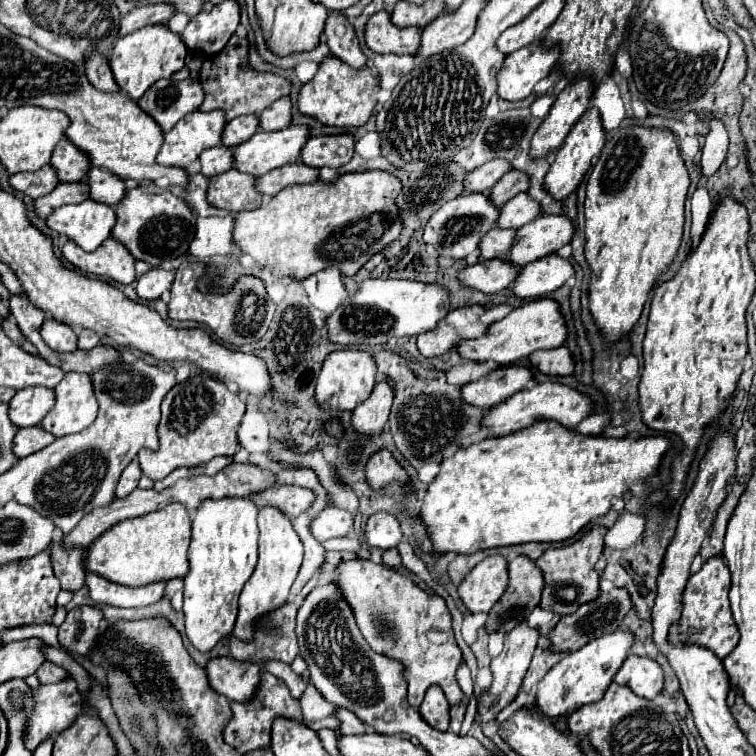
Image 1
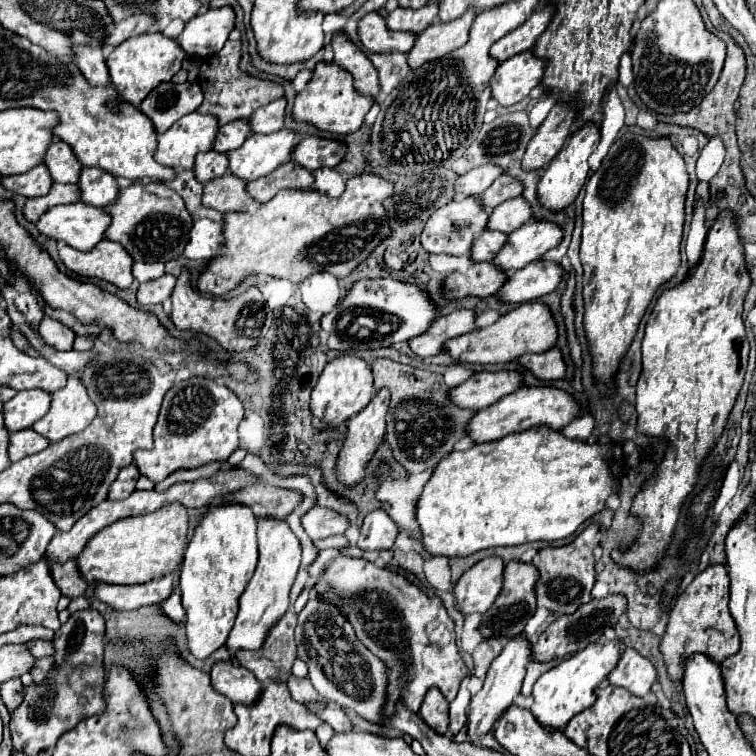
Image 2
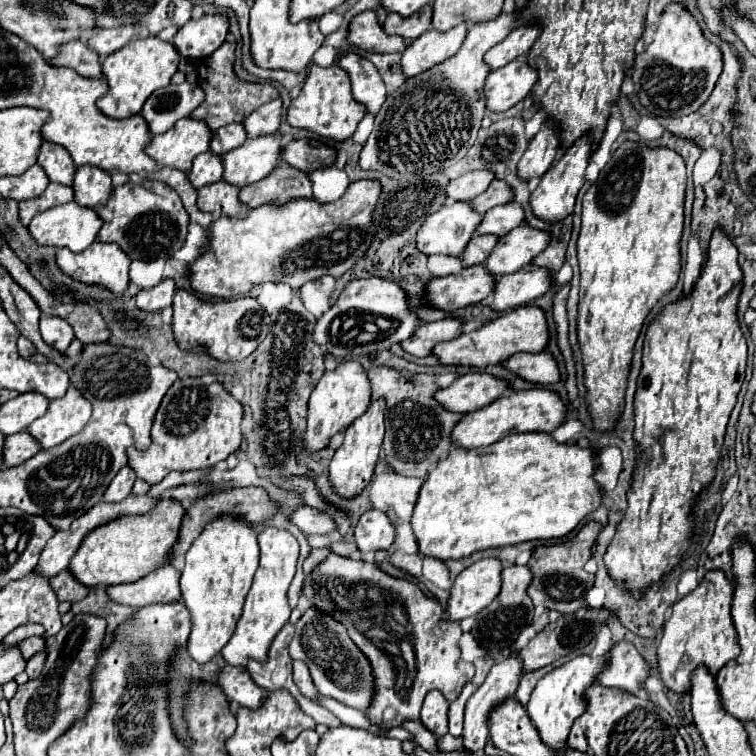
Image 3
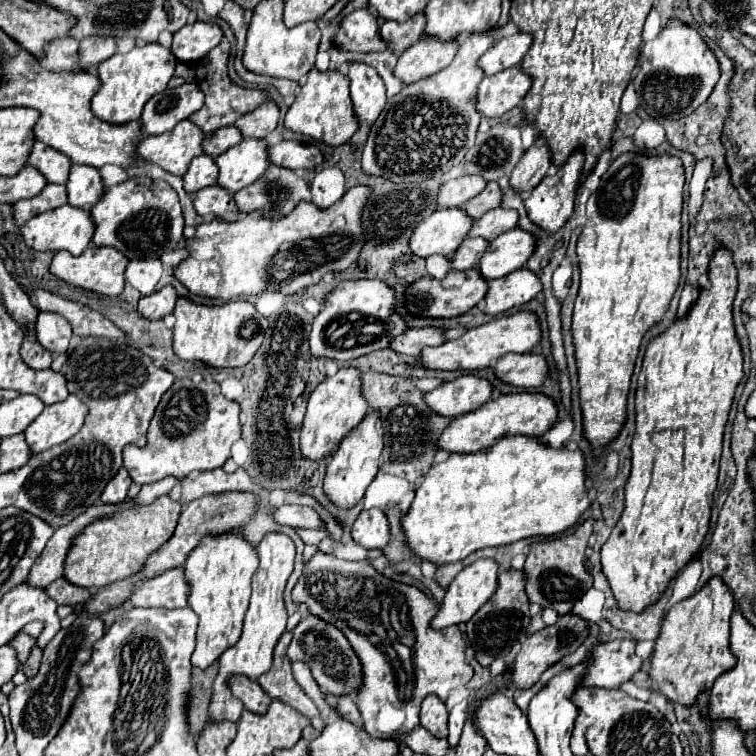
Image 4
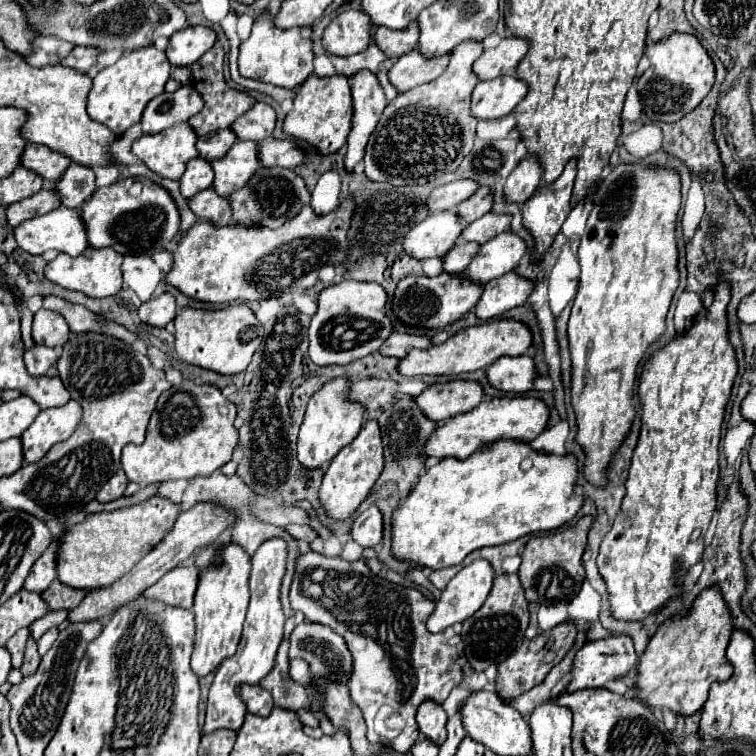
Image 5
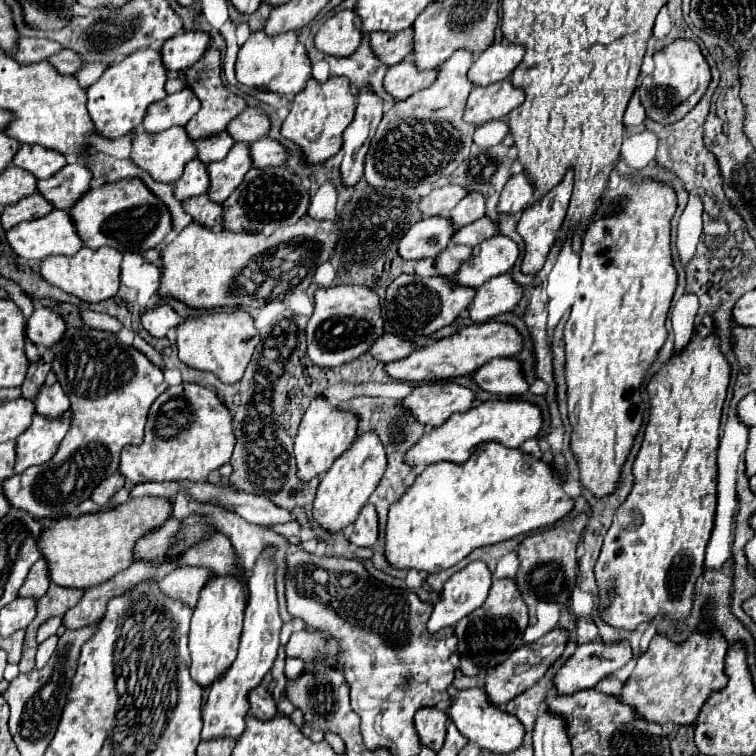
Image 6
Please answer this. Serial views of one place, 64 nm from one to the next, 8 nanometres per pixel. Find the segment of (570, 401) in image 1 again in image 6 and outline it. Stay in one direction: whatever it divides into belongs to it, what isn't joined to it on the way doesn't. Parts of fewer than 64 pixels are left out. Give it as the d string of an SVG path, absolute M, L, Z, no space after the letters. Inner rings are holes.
M488 400L480 402L474 408L470 408L464 414L454 414L450 420L446 420L442 426L436 426L420 438L416 446L410 448L406 454L406 462L412 466L426 466L442 460L450 462L466 462L476 446L486 442L502 442L504 446L518 448L526 440L536 438L542 428L542 410L526 400Z

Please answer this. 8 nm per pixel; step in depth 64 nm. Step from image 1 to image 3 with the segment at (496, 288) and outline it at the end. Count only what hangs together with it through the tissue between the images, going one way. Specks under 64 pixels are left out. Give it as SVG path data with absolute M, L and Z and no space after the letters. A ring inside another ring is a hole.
M476 264L462 270L460 274L430 280L426 298L434 308L452 312L456 308L486 300L490 290L494 290L494 278L482 270L482 264Z

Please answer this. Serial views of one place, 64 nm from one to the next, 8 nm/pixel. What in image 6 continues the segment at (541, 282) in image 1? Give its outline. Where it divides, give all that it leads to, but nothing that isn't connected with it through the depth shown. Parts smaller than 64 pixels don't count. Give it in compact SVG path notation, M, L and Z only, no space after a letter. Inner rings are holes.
M510 272L498 278L492 278L490 282L478 286L476 298L468 306L470 318L480 324L502 312L510 312L520 302L522 294L524 294L524 288L514 282Z

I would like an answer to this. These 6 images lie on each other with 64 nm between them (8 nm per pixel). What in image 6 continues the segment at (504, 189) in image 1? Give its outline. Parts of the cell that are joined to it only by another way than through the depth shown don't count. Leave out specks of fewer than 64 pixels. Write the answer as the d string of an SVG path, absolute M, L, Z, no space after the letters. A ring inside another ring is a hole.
M470 192L466 198L460 200L460 204L448 216L452 218L454 226L460 228L460 226L470 224L470 222L474 222L474 220L484 216L484 210L486 210L484 202L486 202L486 198L482 198L482 194Z

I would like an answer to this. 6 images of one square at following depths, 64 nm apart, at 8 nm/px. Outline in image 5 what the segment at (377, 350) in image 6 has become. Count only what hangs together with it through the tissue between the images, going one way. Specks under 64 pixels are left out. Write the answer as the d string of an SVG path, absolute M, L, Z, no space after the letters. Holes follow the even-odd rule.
M390 334L388 340L382 344L380 352L386 356L396 356L404 358L410 348L430 348L432 340L428 336L418 336L418 334Z

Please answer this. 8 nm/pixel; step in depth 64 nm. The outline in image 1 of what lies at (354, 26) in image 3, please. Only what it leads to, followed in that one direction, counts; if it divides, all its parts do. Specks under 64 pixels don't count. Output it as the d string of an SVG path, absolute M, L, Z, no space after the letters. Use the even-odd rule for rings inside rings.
M388 12L374 14L366 24L366 44L374 52L416 54L422 40L422 28L392 26Z

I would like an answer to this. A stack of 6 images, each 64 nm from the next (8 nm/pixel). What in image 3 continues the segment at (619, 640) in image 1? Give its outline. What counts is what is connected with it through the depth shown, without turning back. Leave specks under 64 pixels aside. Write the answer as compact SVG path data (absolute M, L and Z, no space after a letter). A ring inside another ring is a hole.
M580 654L580 656L572 658L570 662L558 666L556 670L544 674L538 680L526 710L528 710L528 716L532 718L534 726L538 728L542 740L550 748L560 750L566 744L572 722L586 710L586 690L588 690L588 686L592 686L596 682L598 674L606 668L606 662L608 662L608 656L600 656L598 660L592 660L590 654Z

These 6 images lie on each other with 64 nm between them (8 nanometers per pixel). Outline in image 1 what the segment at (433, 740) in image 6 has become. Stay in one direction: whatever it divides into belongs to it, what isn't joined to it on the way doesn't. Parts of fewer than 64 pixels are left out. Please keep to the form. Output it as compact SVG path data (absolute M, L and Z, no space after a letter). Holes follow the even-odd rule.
M430 686L430 690L426 690L424 702L418 710L430 726L434 726L436 730L448 730L446 720L450 724L450 704L446 702L446 696L442 694L440 686Z

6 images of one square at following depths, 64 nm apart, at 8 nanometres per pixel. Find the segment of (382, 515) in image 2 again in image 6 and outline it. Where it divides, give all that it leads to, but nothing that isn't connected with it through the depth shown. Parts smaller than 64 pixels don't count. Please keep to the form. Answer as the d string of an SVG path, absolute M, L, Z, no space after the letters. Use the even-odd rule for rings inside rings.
M366 504L360 510L360 514L354 522L354 530L348 540L356 546L374 546L376 544L376 540L378 540L378 514L372 504Z

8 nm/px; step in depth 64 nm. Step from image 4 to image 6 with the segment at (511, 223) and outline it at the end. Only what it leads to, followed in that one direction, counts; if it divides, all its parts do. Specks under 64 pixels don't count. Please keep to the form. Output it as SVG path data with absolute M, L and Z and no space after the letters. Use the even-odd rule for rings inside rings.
M484 216L484 218L476 220L476 222L468 224L468 226L462 226L462 228L454 234L452 242L456 242L456 244L466 244L466 246L478 246L478 242L484 242L486 238L492 238L492 236L496 236L498 232L500 232L500 224L498 224L496 220Z

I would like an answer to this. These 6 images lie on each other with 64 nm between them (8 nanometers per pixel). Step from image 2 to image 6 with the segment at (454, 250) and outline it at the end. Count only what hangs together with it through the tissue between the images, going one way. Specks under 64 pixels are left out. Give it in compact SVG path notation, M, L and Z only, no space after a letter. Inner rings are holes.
M446 216L422 218L414 224L398 244L398 252L406 260L436 258L452 240L456 228Z

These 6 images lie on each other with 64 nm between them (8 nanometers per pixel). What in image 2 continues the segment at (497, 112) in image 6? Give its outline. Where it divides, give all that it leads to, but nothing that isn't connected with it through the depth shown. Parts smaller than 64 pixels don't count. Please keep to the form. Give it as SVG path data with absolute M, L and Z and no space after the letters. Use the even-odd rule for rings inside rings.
M532 50L516 54L502 62L490 80L492 96L502 106L512 106L524 98L528 98L530 90L540 84L546 72L546 60L538 58Z

